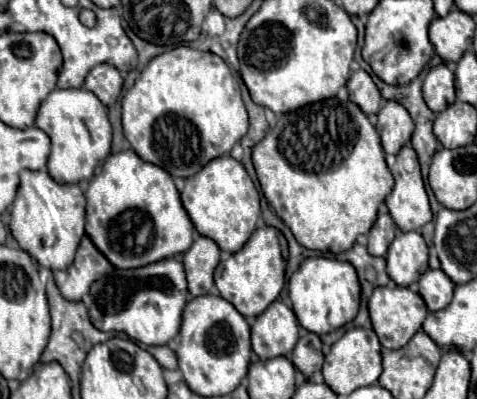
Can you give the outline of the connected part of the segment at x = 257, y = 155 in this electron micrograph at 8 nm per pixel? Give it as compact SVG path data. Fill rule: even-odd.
M329 98L303 106L295 112L279 116L275 128L253 148L253 166L267 202L273 206L275 214L291 228L295 240L319 252L345 252L349 250L357 236L367 234L375 224L377 208L393 188L393 176L385 164L385 152L381 148L381 138L377 130L367 120L367 116L353 102L341 102Z

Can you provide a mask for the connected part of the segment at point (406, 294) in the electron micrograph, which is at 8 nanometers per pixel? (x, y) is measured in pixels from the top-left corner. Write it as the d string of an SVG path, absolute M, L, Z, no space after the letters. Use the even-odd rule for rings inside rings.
M375 288L369 298L369 316L373 322L373 330L379 336L379 342L383 348L403 348L413 334L421 328L425 316L429 314L423 298L413 292L411 288Z

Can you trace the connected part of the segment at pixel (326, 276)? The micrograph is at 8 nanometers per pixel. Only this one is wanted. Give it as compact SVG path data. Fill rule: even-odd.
M305 258L299 270L289 278L289 298L299 324L315 334L333 332L351 322L359 312L359 280L357 272L349 262L333 258Z

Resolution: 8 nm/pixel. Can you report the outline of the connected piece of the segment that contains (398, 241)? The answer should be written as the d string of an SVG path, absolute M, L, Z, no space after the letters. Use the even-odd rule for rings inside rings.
M399 232L385 256L387 274L397 286L411 286L427 270L427 244L419 232Z

